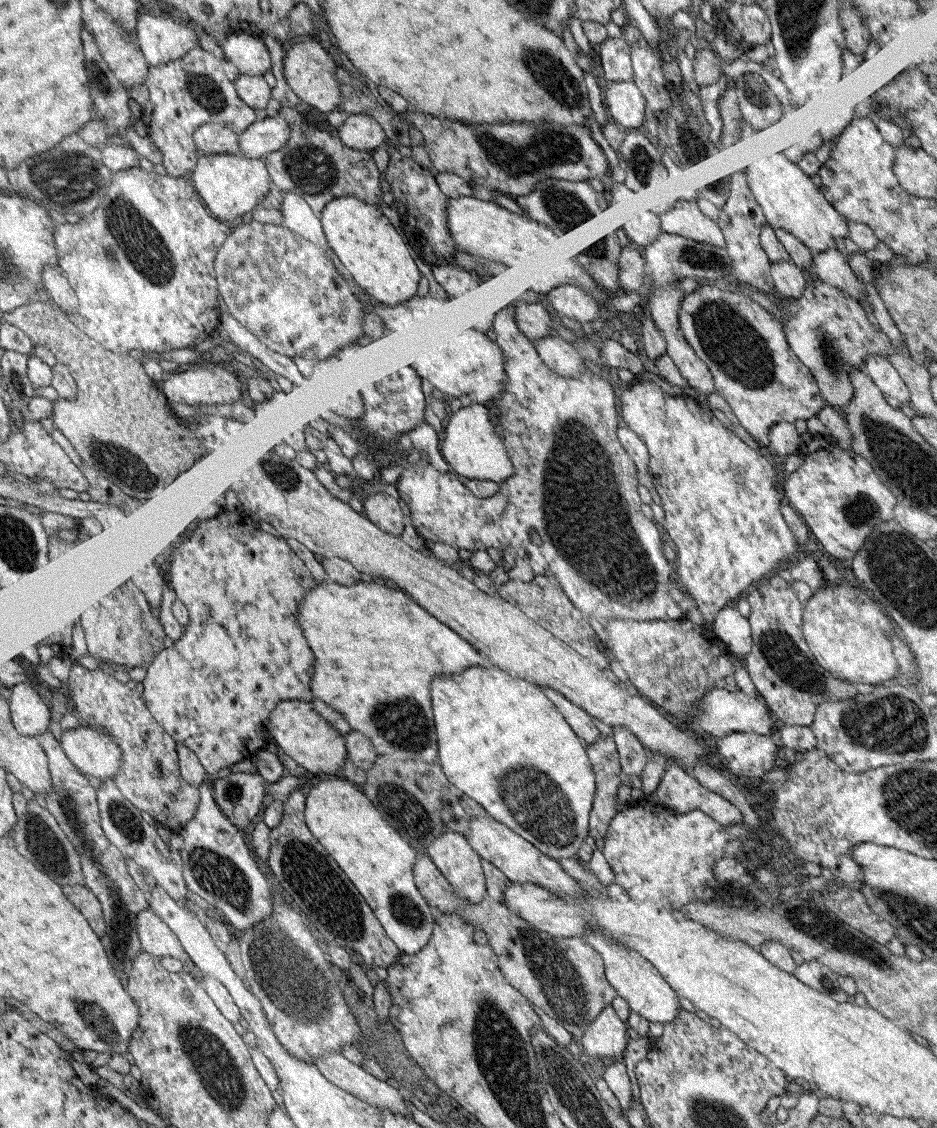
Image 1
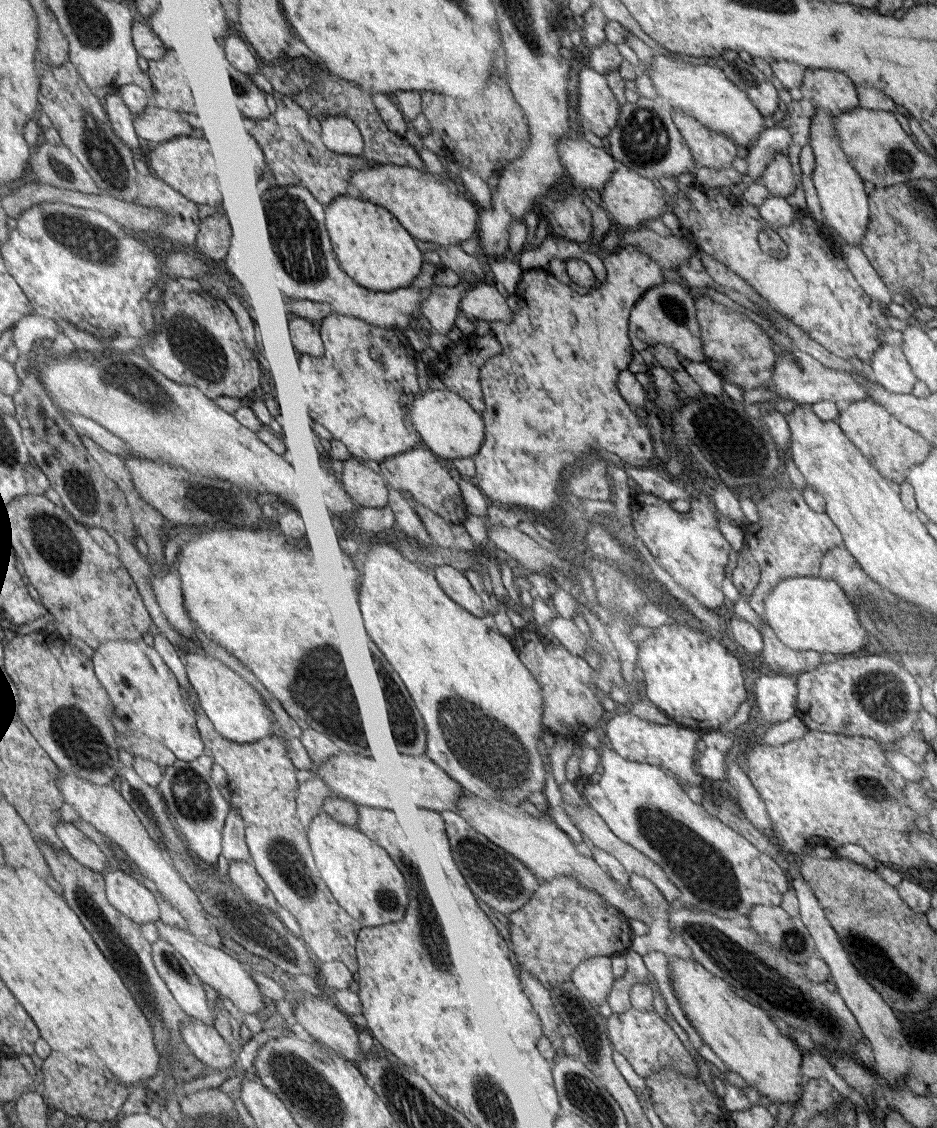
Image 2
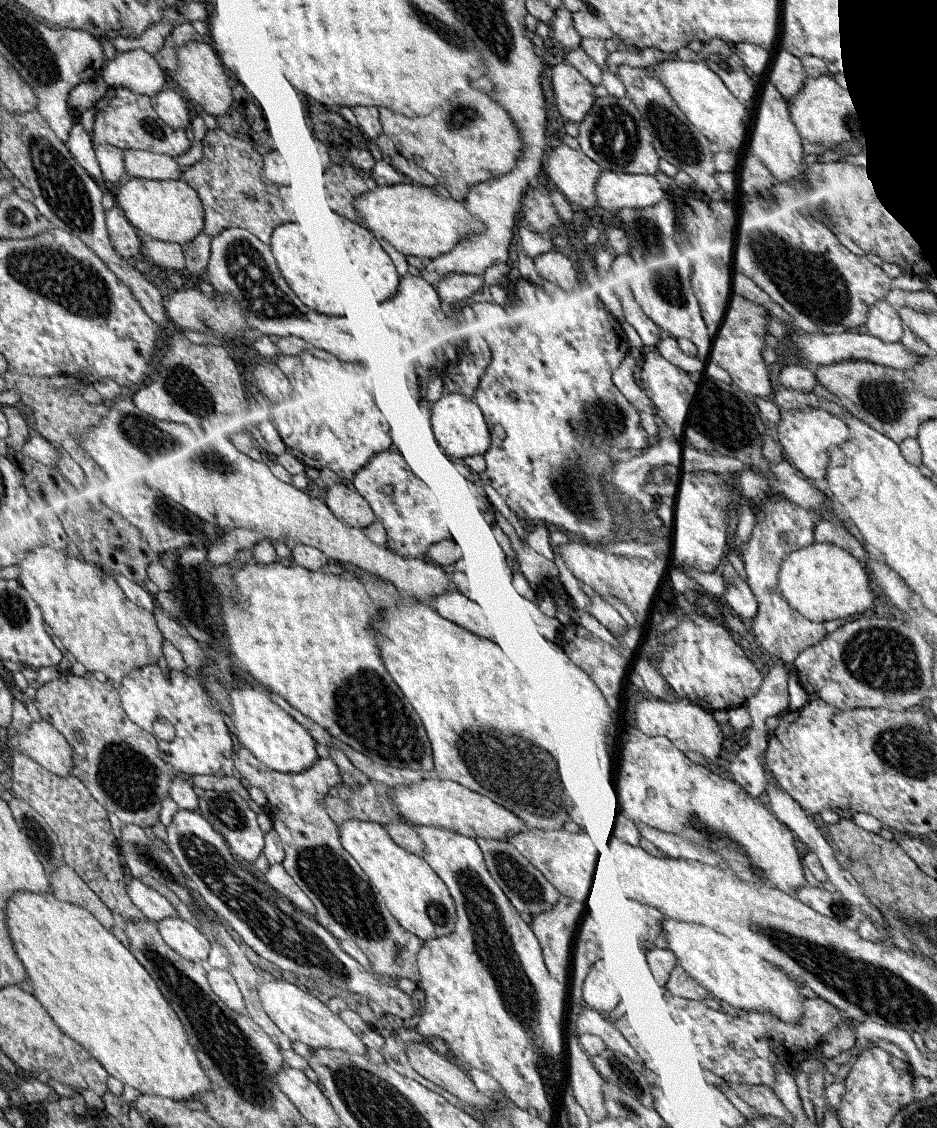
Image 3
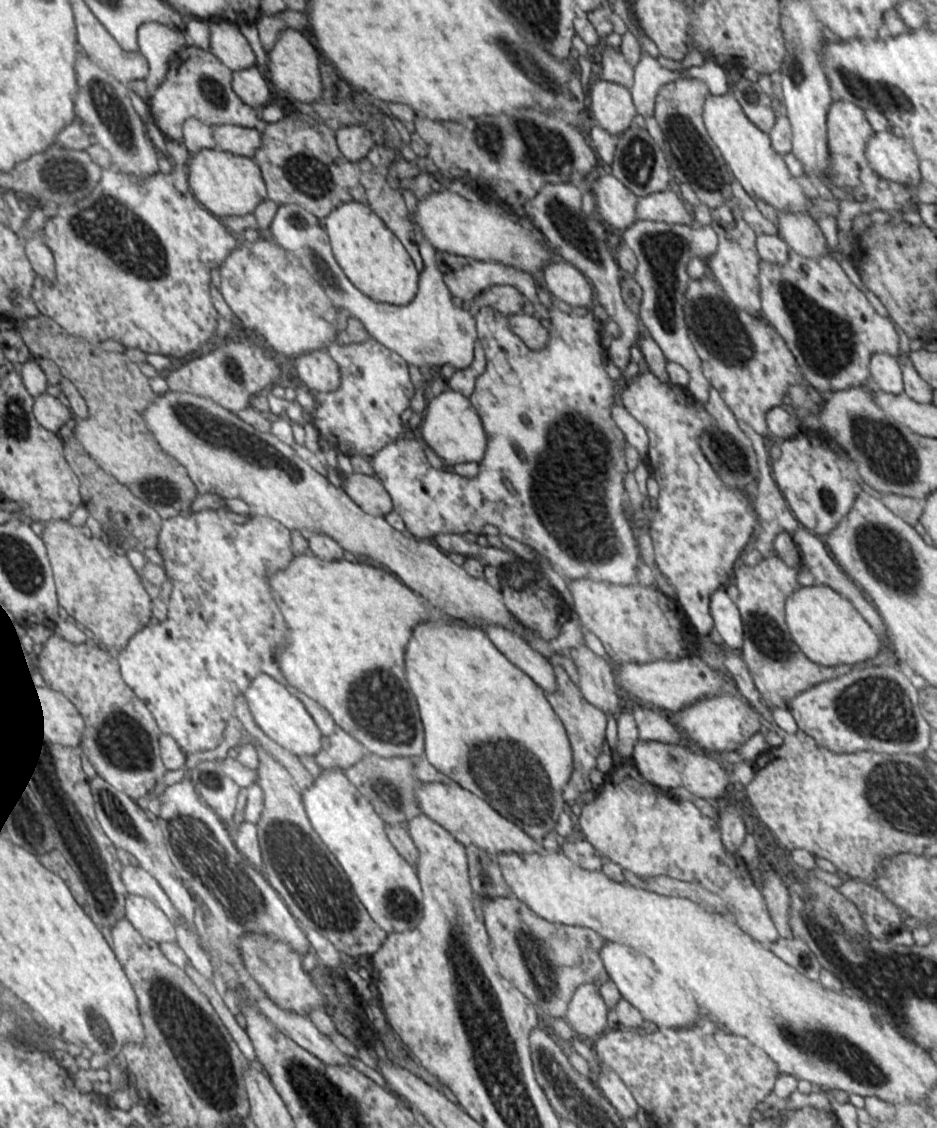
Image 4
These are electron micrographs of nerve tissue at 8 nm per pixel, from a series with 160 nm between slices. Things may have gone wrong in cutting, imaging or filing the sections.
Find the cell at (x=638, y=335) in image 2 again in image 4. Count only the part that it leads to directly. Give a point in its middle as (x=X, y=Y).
(x=663, y=250)

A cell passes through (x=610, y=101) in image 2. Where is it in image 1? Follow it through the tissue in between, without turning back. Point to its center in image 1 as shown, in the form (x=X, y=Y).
(x=625, y=103)

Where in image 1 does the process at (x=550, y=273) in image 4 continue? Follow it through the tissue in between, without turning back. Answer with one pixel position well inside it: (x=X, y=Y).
(x=571, y=303)

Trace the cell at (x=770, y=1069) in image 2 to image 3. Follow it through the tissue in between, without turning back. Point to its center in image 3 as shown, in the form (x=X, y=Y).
(x=720, y=964)

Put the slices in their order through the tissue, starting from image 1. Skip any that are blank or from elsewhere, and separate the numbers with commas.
1, 4, 3, 2

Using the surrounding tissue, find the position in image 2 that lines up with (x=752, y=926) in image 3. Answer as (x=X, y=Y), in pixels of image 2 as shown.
(x=722, y=956)

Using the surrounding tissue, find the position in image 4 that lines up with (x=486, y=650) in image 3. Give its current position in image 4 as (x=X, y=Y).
(x=480, y=643)

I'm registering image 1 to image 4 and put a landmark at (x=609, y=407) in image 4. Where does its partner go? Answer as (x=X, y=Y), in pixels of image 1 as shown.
(x=617, y=419)

